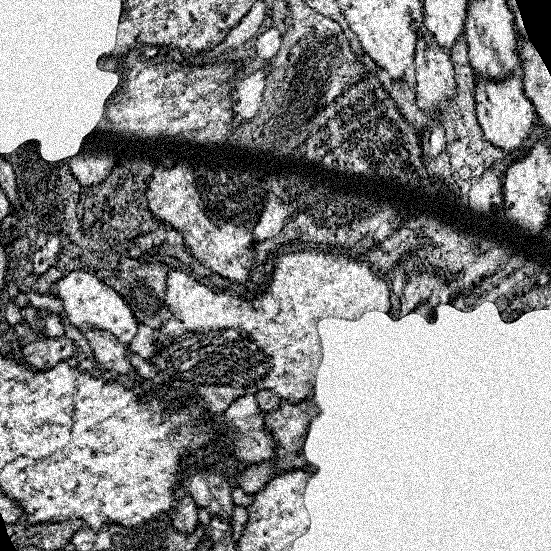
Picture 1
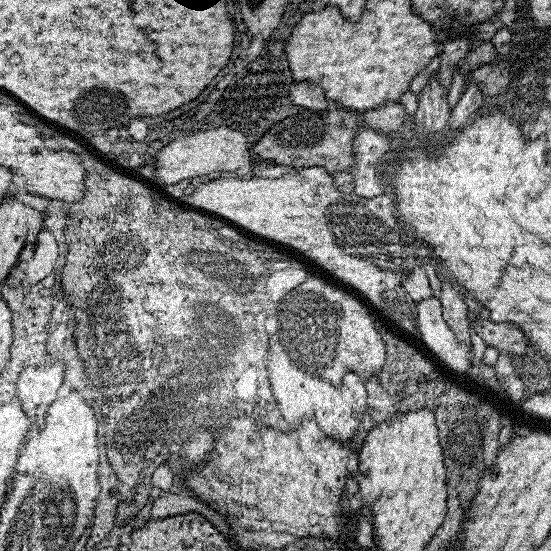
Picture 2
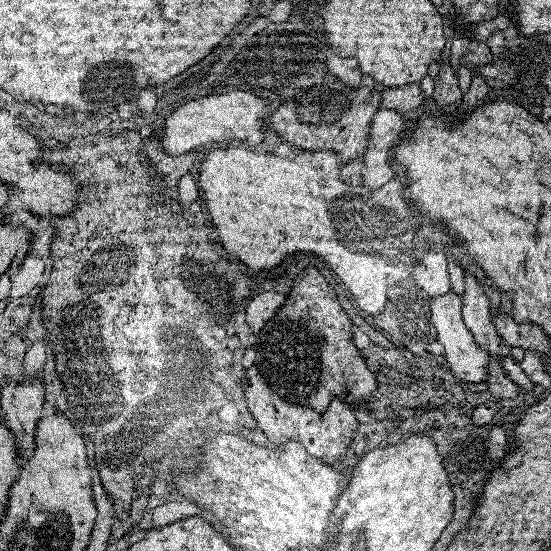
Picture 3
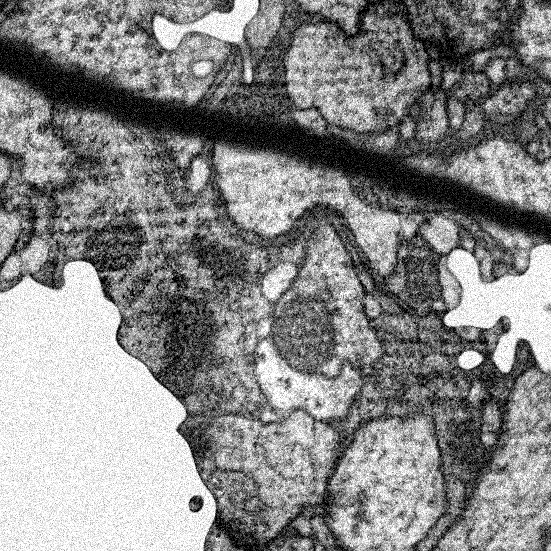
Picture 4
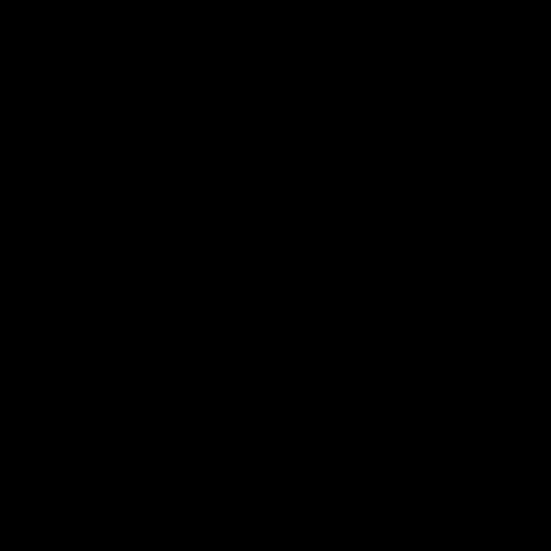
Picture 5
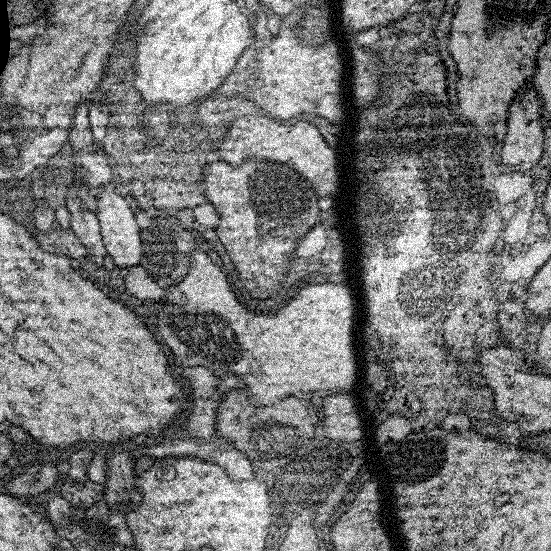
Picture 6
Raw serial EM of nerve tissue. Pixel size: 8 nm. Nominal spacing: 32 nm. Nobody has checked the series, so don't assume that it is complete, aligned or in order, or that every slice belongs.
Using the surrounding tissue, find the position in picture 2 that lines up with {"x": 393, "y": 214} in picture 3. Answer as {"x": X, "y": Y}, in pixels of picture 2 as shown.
{"x": 382, "y": 225}

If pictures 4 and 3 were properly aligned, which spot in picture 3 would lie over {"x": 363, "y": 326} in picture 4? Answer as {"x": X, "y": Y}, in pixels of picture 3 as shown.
{"x": 350, "y": 355}

